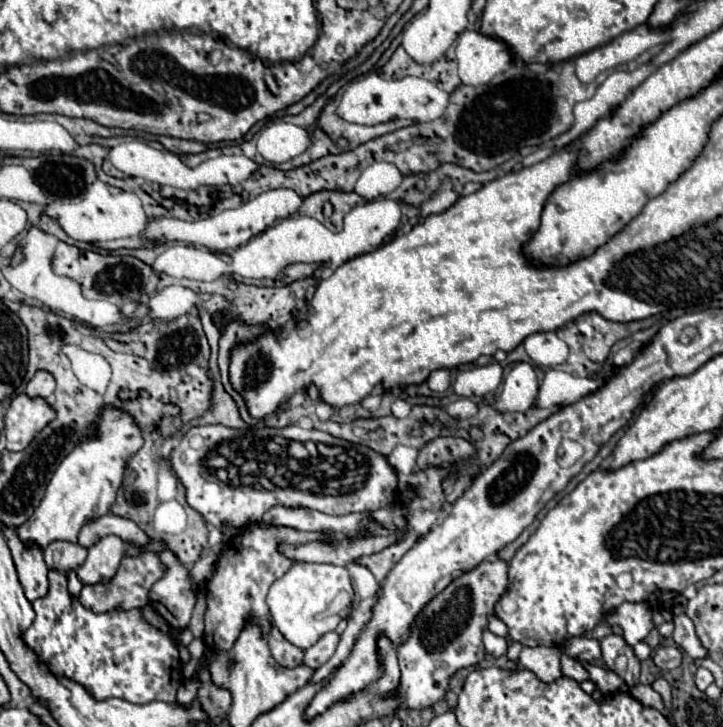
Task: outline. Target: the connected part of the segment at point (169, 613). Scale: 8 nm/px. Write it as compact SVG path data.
M169 548L155 554L159 556L165 572L151 586L149 602L169 622L169 626L175 630L185 630L195 606L195 588L189 568L181 564Z

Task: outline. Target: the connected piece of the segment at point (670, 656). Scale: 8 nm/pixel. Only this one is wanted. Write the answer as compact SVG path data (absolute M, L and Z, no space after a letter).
M661 646L655 650L653 654L653 662L661 668L661 670L673 670L681 664L681 650L675 646Z

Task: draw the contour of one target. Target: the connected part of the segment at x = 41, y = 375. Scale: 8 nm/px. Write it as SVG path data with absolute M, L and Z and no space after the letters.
M37 372L25 390L29 398L43 398L43 400L49 400L53 392L55 392L55 380L49 372Z

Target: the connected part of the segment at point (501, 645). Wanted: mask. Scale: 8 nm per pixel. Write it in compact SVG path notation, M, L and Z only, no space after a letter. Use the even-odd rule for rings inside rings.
M483 630L483 644L491 656L503 656L507 652L507 640L501 636L495 636L489 630Z

